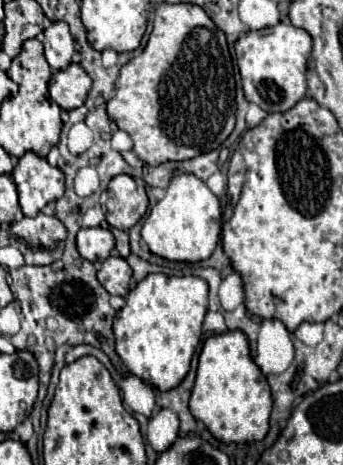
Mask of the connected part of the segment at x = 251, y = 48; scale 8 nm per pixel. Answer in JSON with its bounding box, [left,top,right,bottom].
[236,24,312,112]

